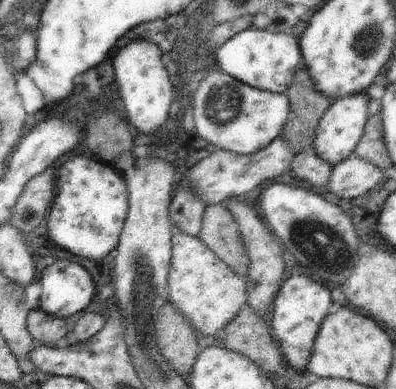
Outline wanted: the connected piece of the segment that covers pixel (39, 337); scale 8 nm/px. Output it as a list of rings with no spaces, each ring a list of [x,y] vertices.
[[[41,308],[33,309],[27,315],[26,327],[36,343],[48,347],[55,347],[69,333],[65,319],[50,315]]]

